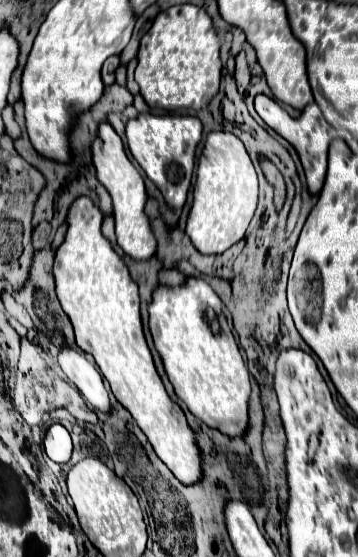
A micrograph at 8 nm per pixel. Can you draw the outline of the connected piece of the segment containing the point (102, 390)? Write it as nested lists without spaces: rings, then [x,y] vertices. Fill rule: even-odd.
[[[65,348],[59,352],[59,366],[93,408],[107,412],[107,414],[111,412],[109,392],[103,384],[103,378],[99,374],[97,366],[93,364],[93,360],[87,354]]]

